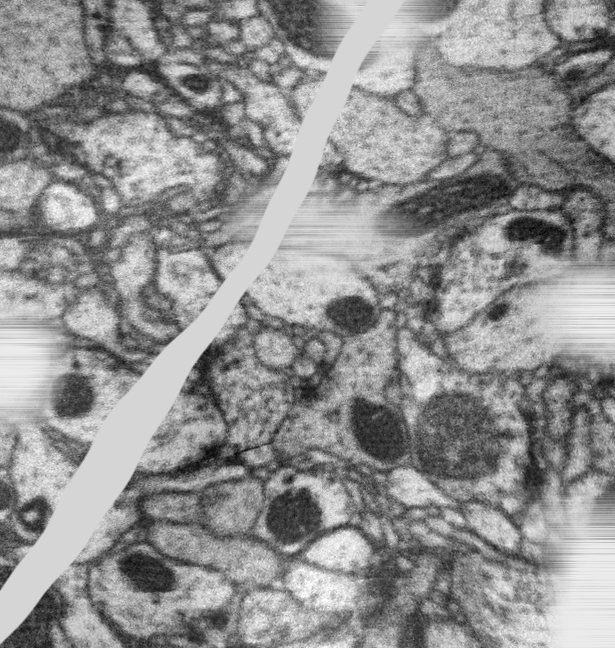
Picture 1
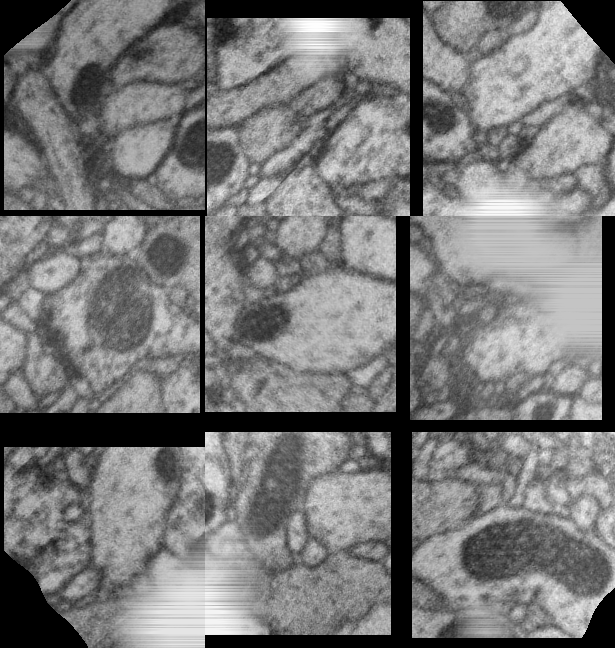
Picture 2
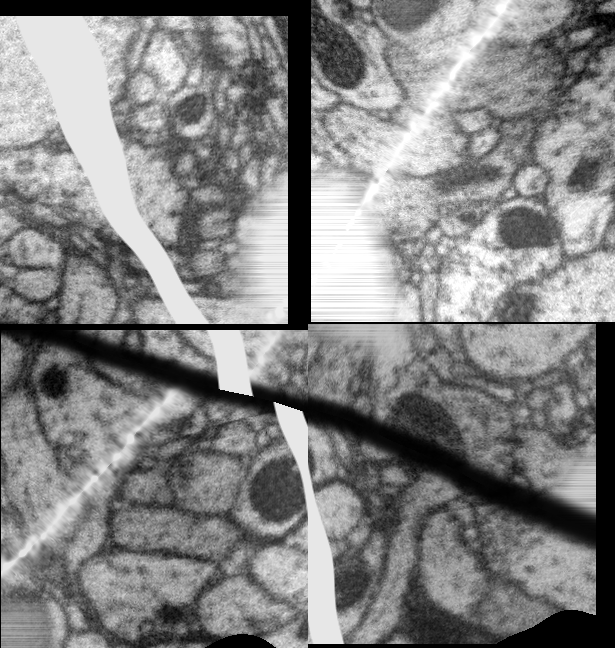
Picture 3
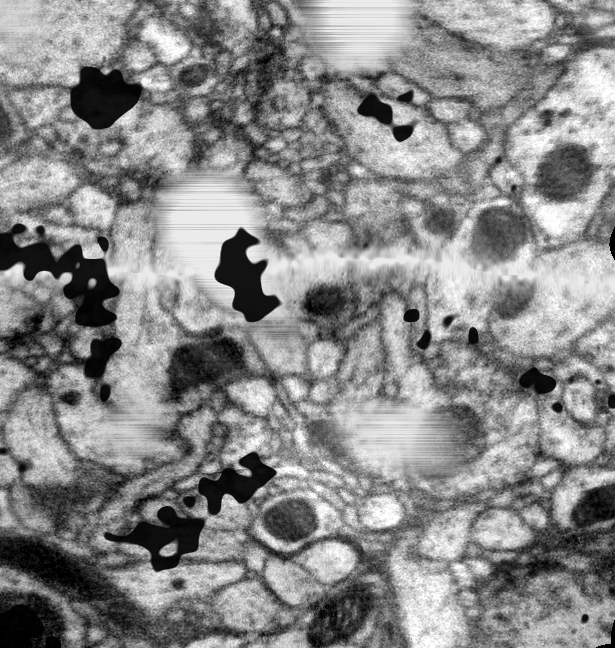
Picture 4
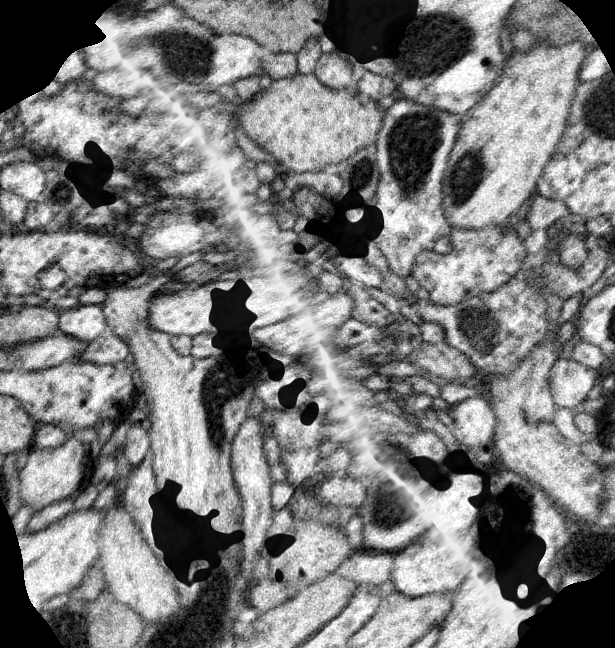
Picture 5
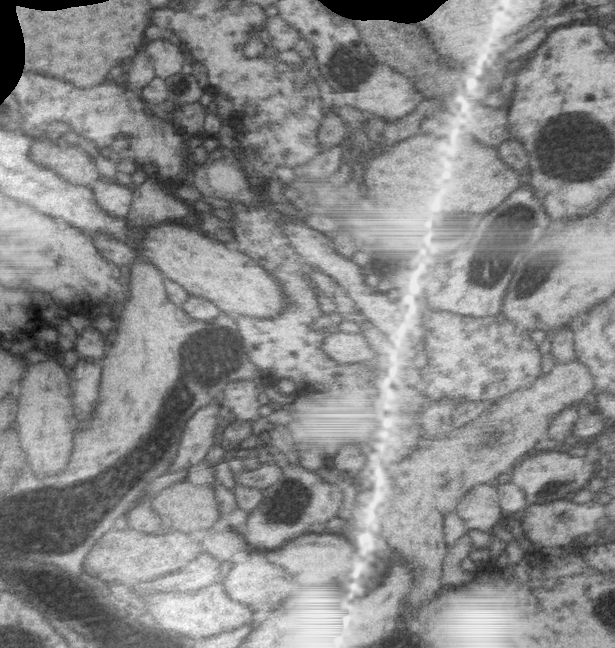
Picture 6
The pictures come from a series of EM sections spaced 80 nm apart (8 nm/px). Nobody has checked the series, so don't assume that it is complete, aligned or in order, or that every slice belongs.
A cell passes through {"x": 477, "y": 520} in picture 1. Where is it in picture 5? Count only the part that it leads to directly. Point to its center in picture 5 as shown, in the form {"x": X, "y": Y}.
{"x": 571, "y": 382}

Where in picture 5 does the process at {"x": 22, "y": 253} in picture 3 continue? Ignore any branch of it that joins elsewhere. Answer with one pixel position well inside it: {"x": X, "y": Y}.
{"x": 85, "y": 322}

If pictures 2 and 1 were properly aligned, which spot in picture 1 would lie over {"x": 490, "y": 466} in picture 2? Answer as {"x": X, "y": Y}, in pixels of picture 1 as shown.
{"x": 279, "y": 101}

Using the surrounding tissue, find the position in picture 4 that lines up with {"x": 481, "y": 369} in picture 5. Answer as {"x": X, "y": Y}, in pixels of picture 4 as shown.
{"x": 418, "y": 479}

